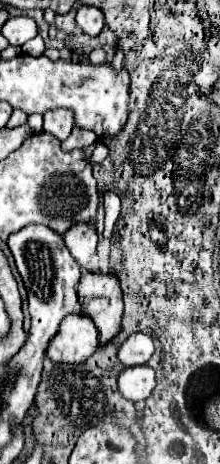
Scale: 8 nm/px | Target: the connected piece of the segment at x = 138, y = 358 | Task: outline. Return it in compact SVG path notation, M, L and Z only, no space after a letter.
M132 334L118 350L124 366L144 366L154 354L154 340L150 334Z

